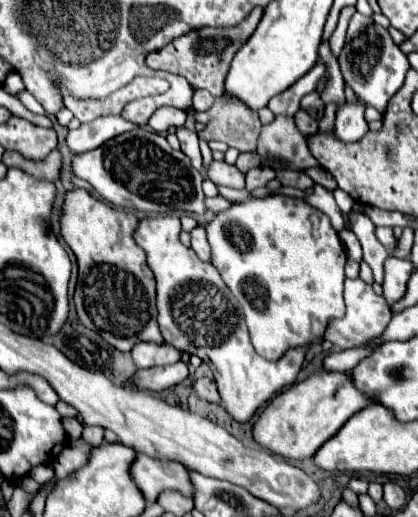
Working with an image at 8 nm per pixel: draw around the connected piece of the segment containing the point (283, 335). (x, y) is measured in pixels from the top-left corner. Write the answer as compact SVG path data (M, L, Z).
M271 195L233 205L231 209L215 215L215 219L207 225L207 239L213 249L213 265L221 273L235 299L241 303L251 343L265 359L275 361L291 347L309 345L313 339L323 337L331 317L343 315L343 267L347 261L345 249L329 217L319 213L319 209L311 207L303 199Z

